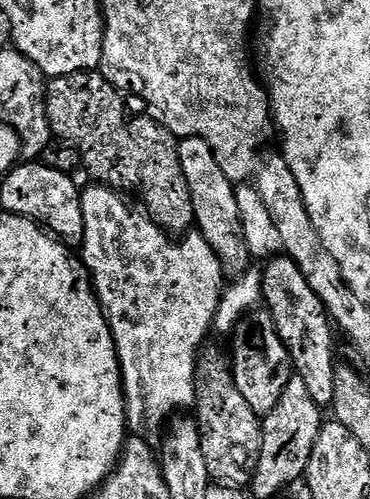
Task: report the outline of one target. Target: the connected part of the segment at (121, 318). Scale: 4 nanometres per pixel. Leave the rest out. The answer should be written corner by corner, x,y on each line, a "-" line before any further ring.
88,184
83,187
80,199
84,216
82,261
92,277
100,307
112,326
116,354
120,358
120,375
124,381
128,428
153,436
159,432
160,425
165,421
164,426
177,412
195,407
196,357
205,345
204,337
208,330
210,334
216,321
220,296
226,289
224,268
203,234
189,232
182,240
177,240
143,209
135,210
119,190

